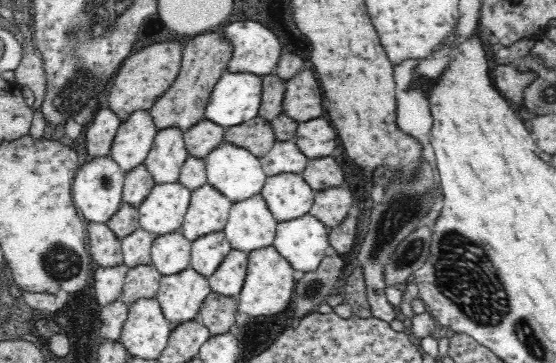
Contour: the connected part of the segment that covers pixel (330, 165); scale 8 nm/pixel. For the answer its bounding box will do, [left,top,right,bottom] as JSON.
[301,156,345,192]

